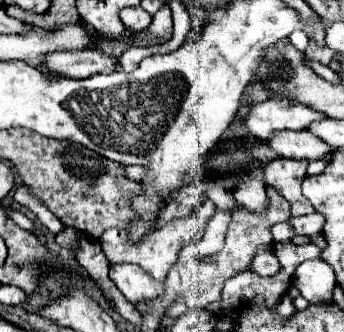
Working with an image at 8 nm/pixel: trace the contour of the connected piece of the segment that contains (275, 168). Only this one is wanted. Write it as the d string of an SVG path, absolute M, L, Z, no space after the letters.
M278 158L264 168L266 184L274 186L290 202L292 216L302 216L302 214L314 212L314 206L308 202L308 198L302 196L302 190L300 190L300 184L306 176L306 166L308 166L308 162L304 162L304 160Z

